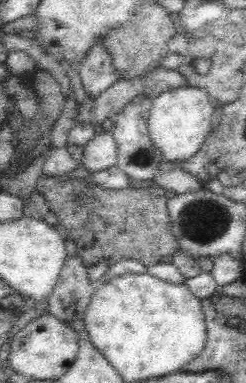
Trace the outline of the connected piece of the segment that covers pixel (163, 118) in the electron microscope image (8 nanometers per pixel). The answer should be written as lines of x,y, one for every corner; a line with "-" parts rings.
177,86
152,99
148,122
150,139
154,141
154,147
162,152
165,161
180,164
200,150
199,146
212,129
214,109
206,89
197,86

